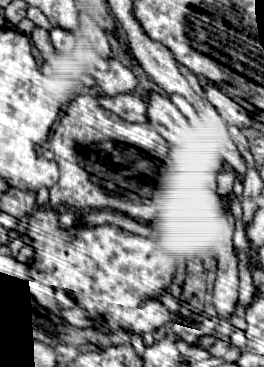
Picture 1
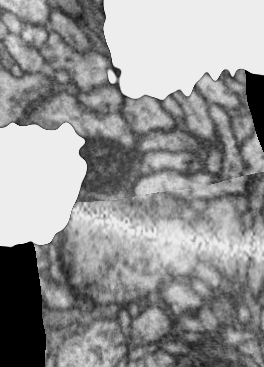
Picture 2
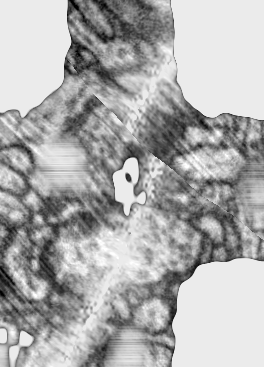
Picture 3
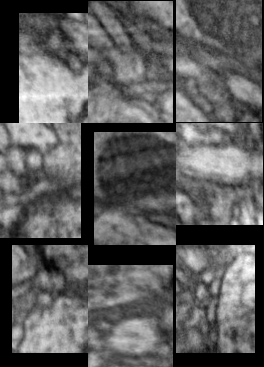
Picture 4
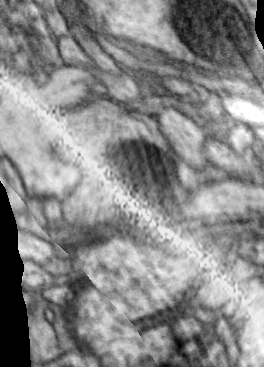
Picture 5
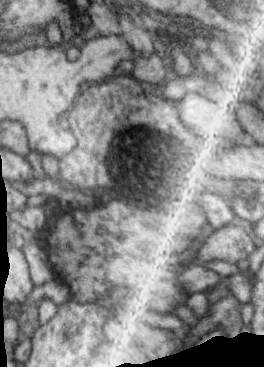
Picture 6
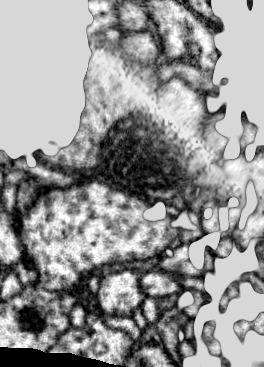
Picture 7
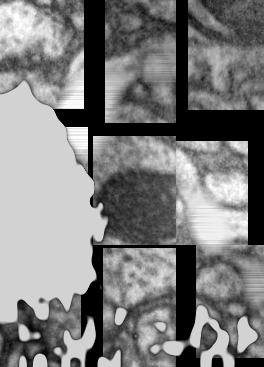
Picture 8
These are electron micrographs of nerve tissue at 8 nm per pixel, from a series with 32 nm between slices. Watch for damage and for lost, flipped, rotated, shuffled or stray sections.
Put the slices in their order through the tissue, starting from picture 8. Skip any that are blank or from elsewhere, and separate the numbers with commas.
8, 7, 6, 5, 4, 3, 2, 1

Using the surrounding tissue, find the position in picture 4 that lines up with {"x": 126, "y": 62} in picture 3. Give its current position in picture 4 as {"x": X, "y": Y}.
{"x": 135, "y": 71}

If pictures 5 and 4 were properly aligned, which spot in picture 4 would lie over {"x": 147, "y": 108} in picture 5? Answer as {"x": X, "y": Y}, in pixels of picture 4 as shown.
{"x": 151, "y": 94}

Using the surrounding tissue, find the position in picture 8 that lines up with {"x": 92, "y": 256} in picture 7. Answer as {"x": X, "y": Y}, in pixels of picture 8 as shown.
{"x": 130, "y": 297}

